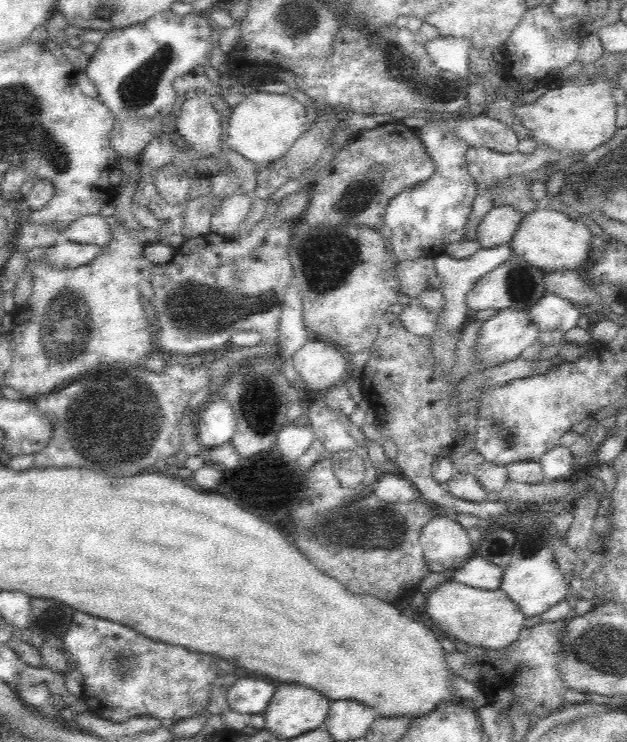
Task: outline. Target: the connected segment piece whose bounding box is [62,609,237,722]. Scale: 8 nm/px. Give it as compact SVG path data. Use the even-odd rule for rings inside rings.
M74 609L73 616L80 620L70 624L66 634L62 636L64 652L68 654L69 661L73 662L84 676L82 701L88 706L88 711L94 712L95 716L100 716L105 720L126 722L134 716L154 716L160 720L172 719L178 722L190 719L203 711L210 711L209 700L213 682L216 678L222 678L224 675L232 673L232 670L237 667L235 662L219 656L204 656L204 654L192 652L187 648L174 646L174 644L150 640L146 636L140 636L138 632L130 630L130 627L86 614L84 611ZM120 653L130 657L132 670L128 672L128 675L120 675L114 670L116 657Z

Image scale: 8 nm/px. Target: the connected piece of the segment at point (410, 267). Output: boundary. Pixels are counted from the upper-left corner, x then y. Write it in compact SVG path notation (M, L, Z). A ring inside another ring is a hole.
M432 257L402 259L396 264L399 291L412 299L419 297L422 291L429 288L429 279L435 274L435 259Z

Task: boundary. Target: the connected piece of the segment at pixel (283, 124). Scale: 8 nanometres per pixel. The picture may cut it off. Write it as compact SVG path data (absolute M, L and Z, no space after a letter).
M254 92L233 108L228 123L224 144L256 164L268 164L282 158L307 130L306 106L288 94Z

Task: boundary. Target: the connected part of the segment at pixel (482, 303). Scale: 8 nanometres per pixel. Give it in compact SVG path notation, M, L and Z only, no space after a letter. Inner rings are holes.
M512 254L506 263L496 266L492 272L488 272L472 285L471 290L465 296L468 308L476 312L487 308L494 308L496 311L504 309L527 311L546 294L542 276L544 276L542 270L528 265L525 260Z

